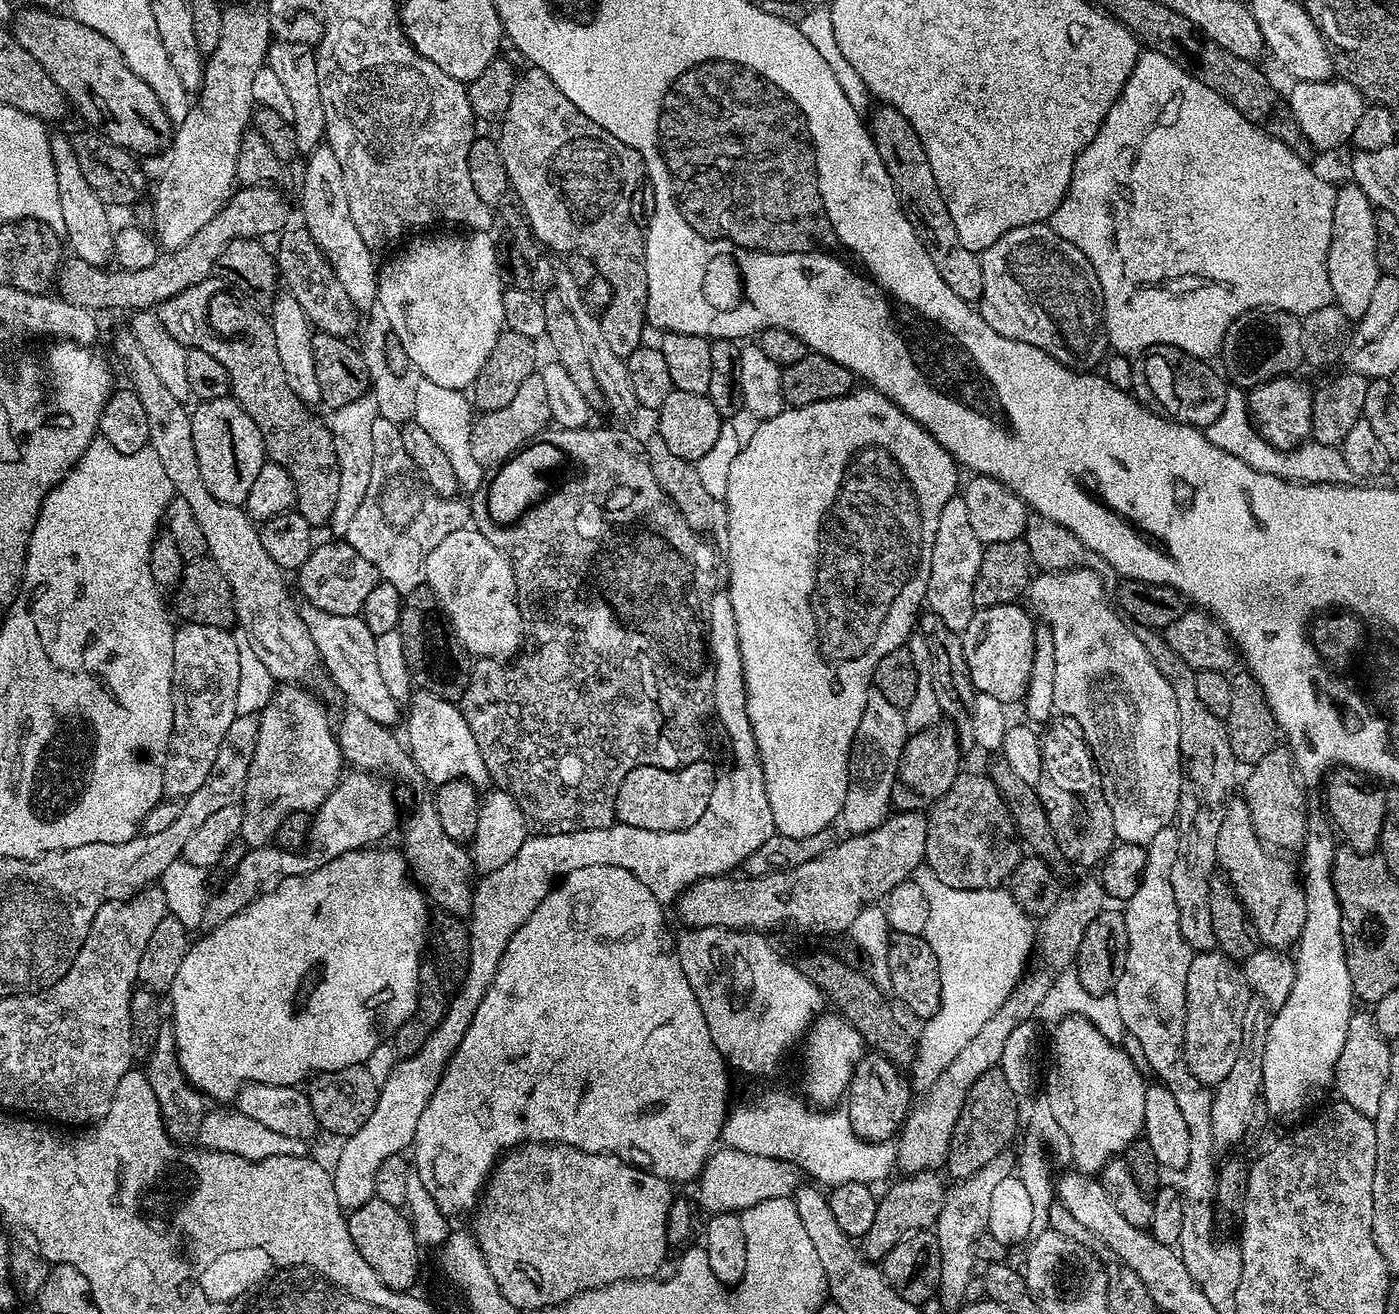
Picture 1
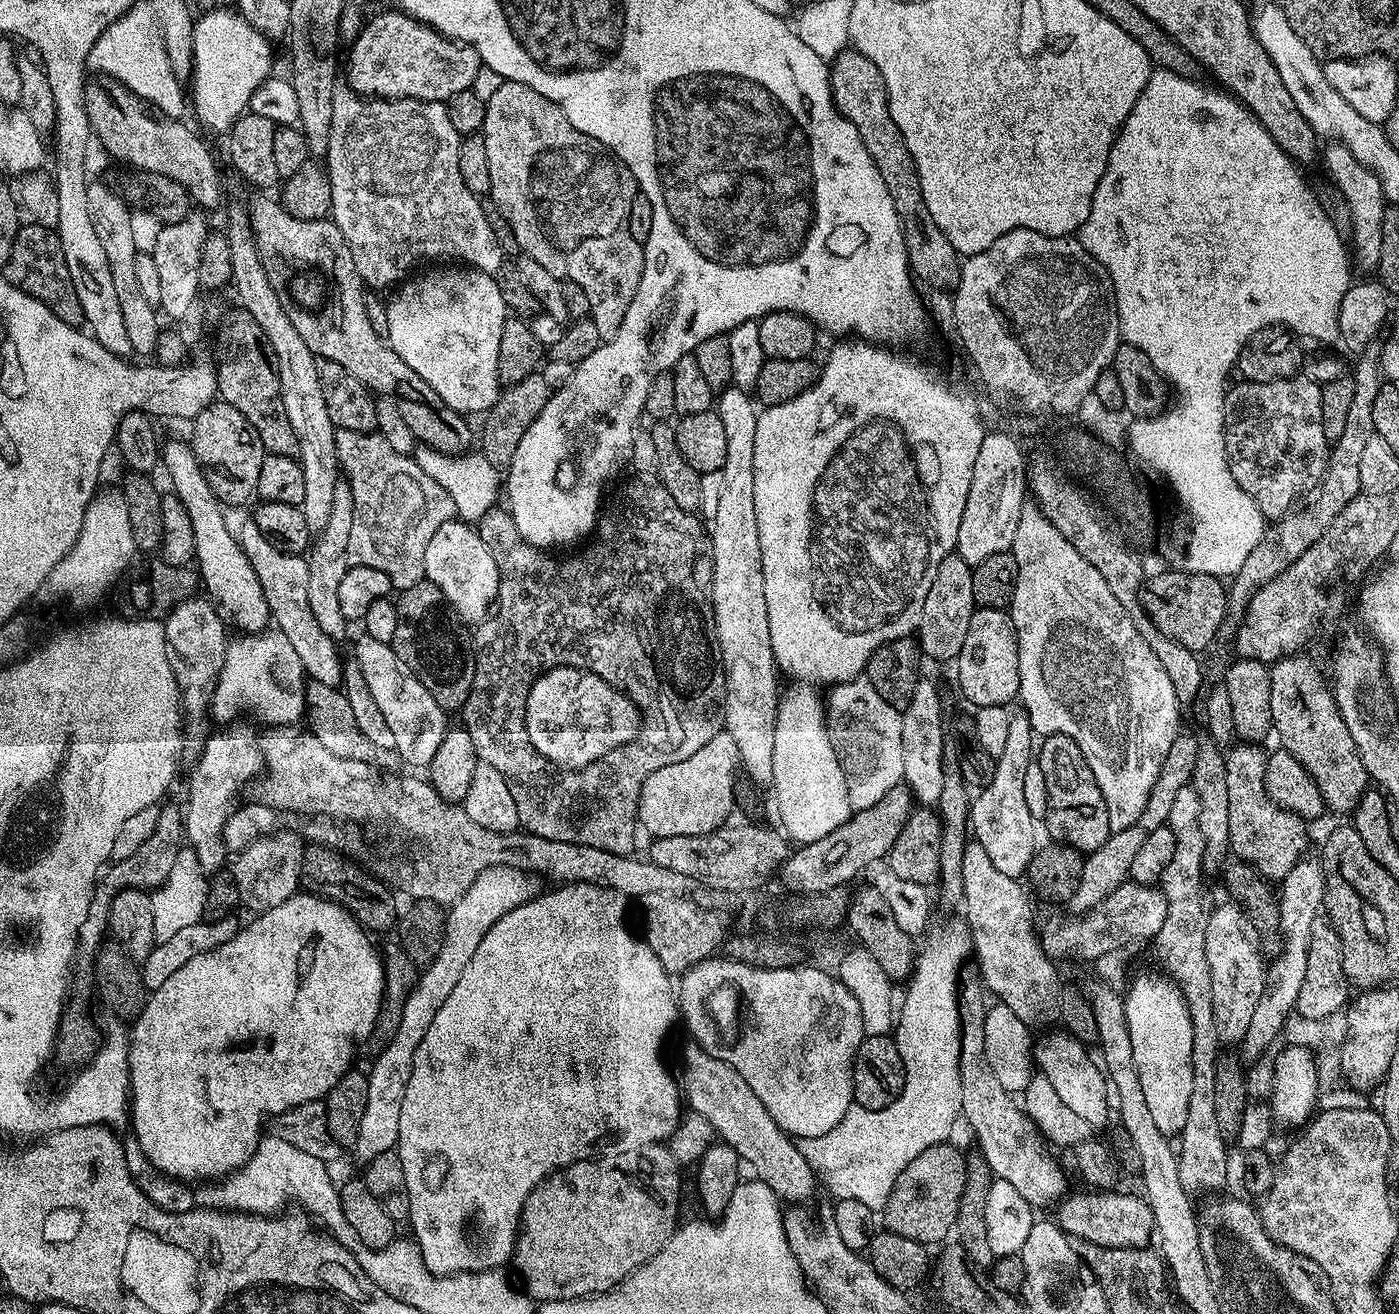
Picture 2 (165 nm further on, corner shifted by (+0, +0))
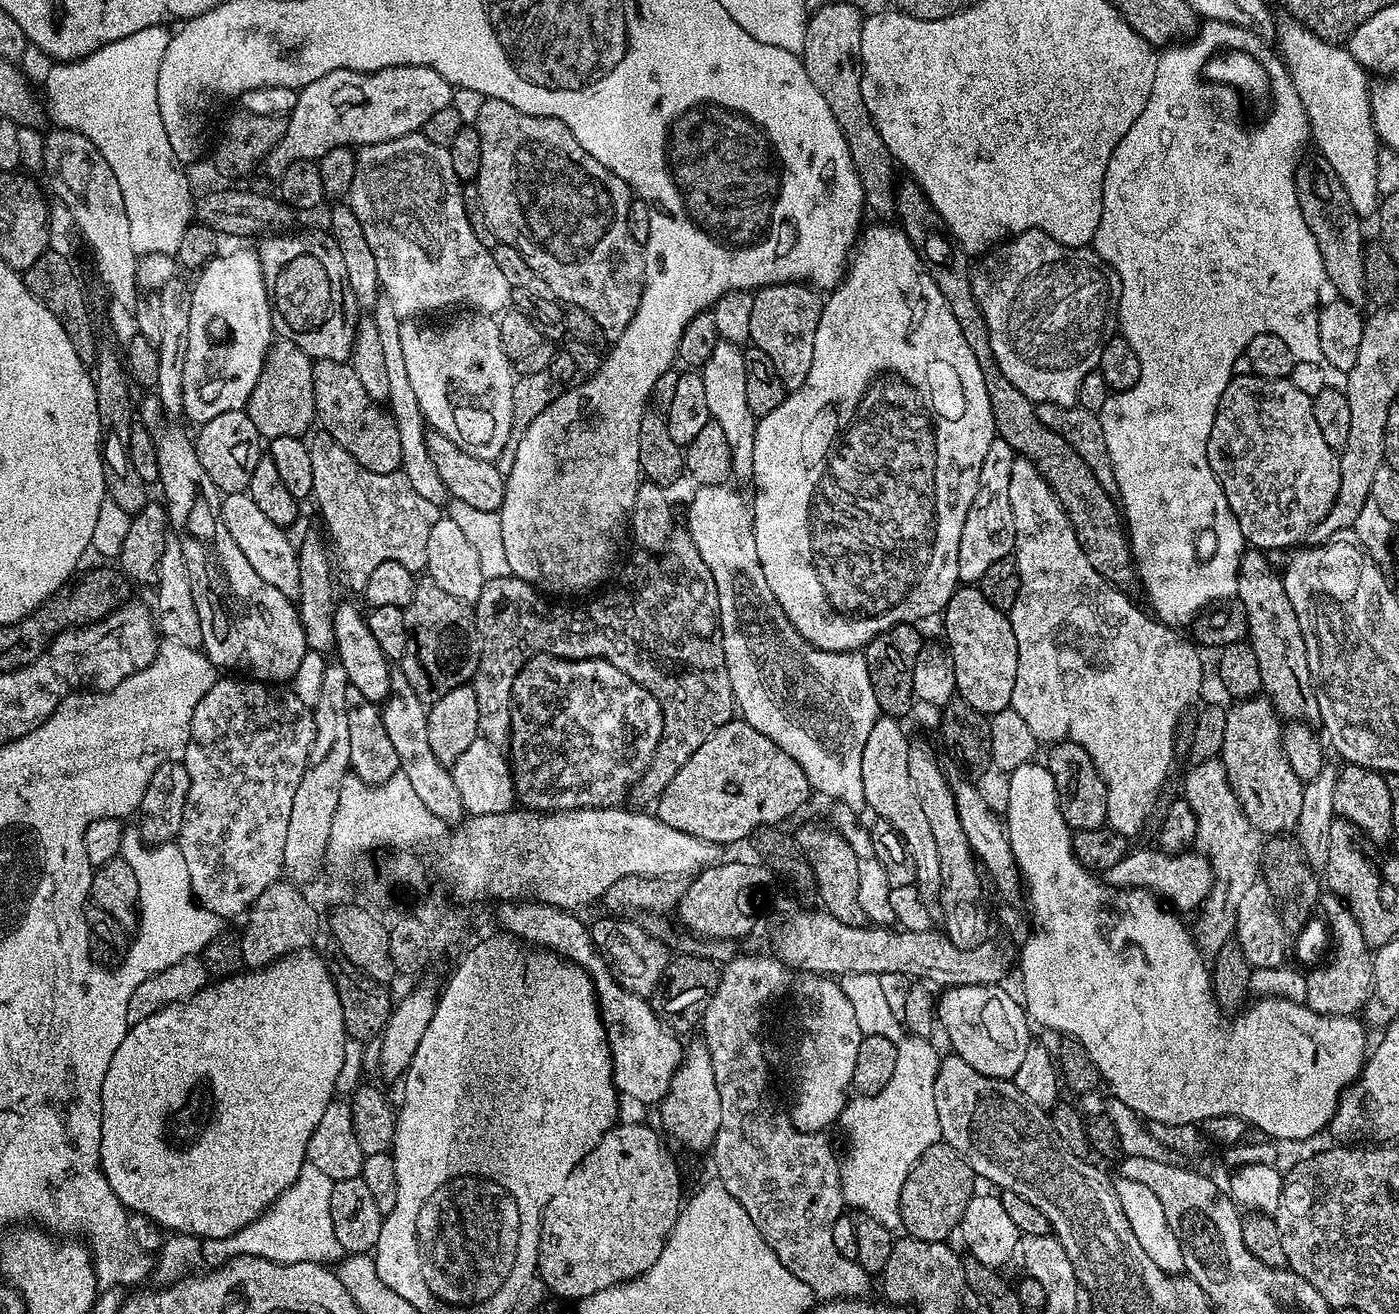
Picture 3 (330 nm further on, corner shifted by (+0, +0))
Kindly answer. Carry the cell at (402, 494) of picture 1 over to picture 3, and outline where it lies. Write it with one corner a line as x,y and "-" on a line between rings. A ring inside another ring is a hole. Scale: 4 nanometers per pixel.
316,430
311,436
307,441
314,469
311,499
320,507
320,516
332,535
335,563
344,571
349,586
356,594
363,593
370,574
382,562
402,562
413,574
423,573
428,567
426,542
430,542
434,522
442,519
441,509
434,502
426,502
403,471
376,474
354,462
329,432

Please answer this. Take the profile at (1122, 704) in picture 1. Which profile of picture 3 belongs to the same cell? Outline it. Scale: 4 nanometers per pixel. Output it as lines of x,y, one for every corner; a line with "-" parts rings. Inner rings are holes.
1017,456
1014,466
1010,469
1010,511
1014,514
1016,535
1014,559
1020,575
1018,598
1012,609
1008,611
1008,621
1014,626
1014,638
1018,638
1018,678
1014,678
1014,694
1010,707
1021,716
1026,726
1030,726
1030,731
1036,735
1037,741
1073,740
1075,744
1080,744
1086,750
1086,754
1090,754
1106,786
1107,827
1113,828
1123,836
1135,838
1143,830
1144,823
1151,818
1152,811
1156,808
1156,799
1159,798
1160,791
1163,790
1164,783
1172,772
1172,759
1177,759
1178,756
1176,751
1178,725
1185,719
1184,711
1191,706
1192,699
1195,698
1196,691
1204,680
1204,664
1200,661
1195,646
1190,641
1183,640
1176,633
1179,631
1175,627
1153,618
1147,611
1144,613
1142,609
1135,608
1128,601
1129,593
1115,588
1106,578
1102,578
1102,574
1098,574
1098,570
1094,570
1094,566
1090,566
1084,547
1074,534
1074,526
1070,526
1070,518
1062,510
1050,486
1046,486
1042,474
1038,474
1034,464
1025,456

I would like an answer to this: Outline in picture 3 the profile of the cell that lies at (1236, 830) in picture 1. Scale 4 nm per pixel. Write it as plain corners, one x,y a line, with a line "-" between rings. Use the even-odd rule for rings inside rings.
1257,694
1248,700
1238,700
1226,711
1226,731
1222,737
1222,750
1219,759
1226,766
1226,774
1246,818
1261,834
1288,834
1295,829
1299,814
1302,813
1302,796
1305,781
1290,770
1284,753
1284,733
1282,717
1267,696

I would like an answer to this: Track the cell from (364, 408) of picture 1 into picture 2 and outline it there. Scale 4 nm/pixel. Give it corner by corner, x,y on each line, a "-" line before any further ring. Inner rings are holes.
340,482
334,490
334,510
330,510
330,522
326,522
326,530
315,537
306,556
310,570
310,586
306,586
306,602
318,626
322,626
324,633
333,638
340,638
346,627
342,605
338,602
338,590
342,587
342,578
346,578
350,567
348,547
350,546
350,522
353,520
352,492
348,489
347,483

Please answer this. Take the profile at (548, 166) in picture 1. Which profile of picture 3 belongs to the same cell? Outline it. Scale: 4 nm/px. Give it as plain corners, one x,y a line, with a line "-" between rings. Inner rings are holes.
498,98
479,101
474,127
482,142
482,166
474,181
480,212
499,243
514,246
522,258
546,282
549,293
561,305
573,304
589,316
608,342
622,338
622,330
630,326
644,293
646,262
642,245
634,242
628,229
628,211
634,193
618,174
606,170
598,158
586,154
574,134
560,120
549,116
526,114
510,102

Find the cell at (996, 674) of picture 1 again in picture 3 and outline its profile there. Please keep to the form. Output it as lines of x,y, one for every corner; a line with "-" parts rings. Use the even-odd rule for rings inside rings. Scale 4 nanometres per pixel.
960,586
944,607
944,636
946,647
954,662
954,678
959,699
965,700
974,710
991,714
1010,707
1014,694
1014,678
1018,678
1018,638
1014,638
1014,626
1008,621
1008,613
990,606
978,586

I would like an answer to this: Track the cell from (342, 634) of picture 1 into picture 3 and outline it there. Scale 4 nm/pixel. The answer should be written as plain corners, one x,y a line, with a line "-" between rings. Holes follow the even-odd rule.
247,491
227,493
220,502
220,517
230,538
234,538
234,542
238,544
238,550
242,550
250,566
254,566
258,578
262,578
262,582
270,582
270,586
278,586
282,594
293,598
299,597
298,562
300,557
297,545
294,540
292,544
291,538
288,537
289,533
283,528
274,526
274,522
270,522
270,518
262,514
262,510
258,510
254,498
250,498

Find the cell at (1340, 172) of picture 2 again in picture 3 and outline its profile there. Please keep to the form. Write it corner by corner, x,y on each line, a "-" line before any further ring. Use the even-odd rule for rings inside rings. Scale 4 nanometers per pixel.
1276,24
1276,40
1280,43
1282,63
1288,70
1288,76
1294,82
1294,90
1298,90
1298,98
1306,110
1310,140
1319,155
1338,174
1342,186
1346,186
1346,195
1350,198
1350,206
1361,214
1375,213
1382,199
1380,192
1380,152
1382,145
1376,139
1374,122
1372,121
1374,109
1372,106
1372,92
1370,84
1368,88
1369,73
1348,52
1347,47
1339,43
1328,41
1320,44
1319,40
1313,40
1303,29
1296,28
1295,24

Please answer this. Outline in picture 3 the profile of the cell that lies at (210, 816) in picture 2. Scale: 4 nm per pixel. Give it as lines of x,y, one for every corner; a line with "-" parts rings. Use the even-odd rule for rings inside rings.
232,678
236,680
217,679
216,684
206,691
202,702
194,706
194,718
190,722
190,738
184,751
183,764
186,774
190,774
190,790
186,794
186,806
182,814
182,826
178,837
183,859
186,861
187,873
190,874
190,886
196,897
197,903
218,917
227,916
243,917
249,901
260,892
268,880
276,875
280,864
282,850
286,850
285,824
288,821
288,809
294,804
294,794
298,791
298,782
302,782
302,774
306,770
306,762
310,754
310,746
314,738
314,718
312,709
302,704
292,690
283,692
283,687
273,686
268,682
257,682
251,678

